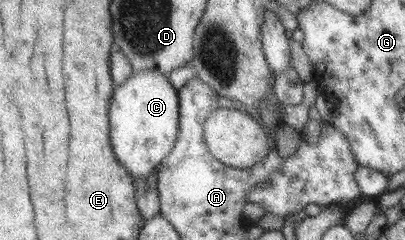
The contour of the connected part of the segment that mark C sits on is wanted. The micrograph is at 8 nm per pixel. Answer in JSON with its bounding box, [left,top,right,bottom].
[109,69,179,185]

